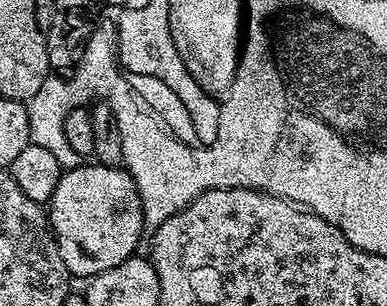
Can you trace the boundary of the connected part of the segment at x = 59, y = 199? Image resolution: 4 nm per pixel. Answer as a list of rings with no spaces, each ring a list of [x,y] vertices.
[[[72,165],[64,169],[49,203],[49,221],[68,275],[90,280],[132,257],[143,238],[143,209],[137,184],[117,166]]]

